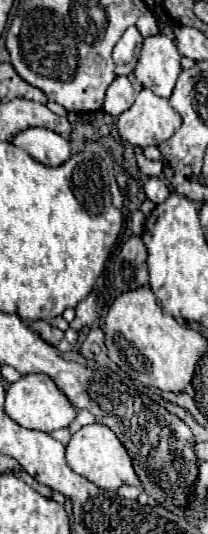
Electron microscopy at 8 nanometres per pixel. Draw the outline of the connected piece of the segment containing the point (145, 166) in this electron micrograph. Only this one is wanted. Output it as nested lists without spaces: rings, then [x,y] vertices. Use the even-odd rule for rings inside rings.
[[[135,148],[135,160],[137,160],[137,166],[139,166],[141,174],[145,174],[145,176],[161,176],[163,162],[159,162],[159,160],[157,162],[155,160],[147,160],[139,148]]]

